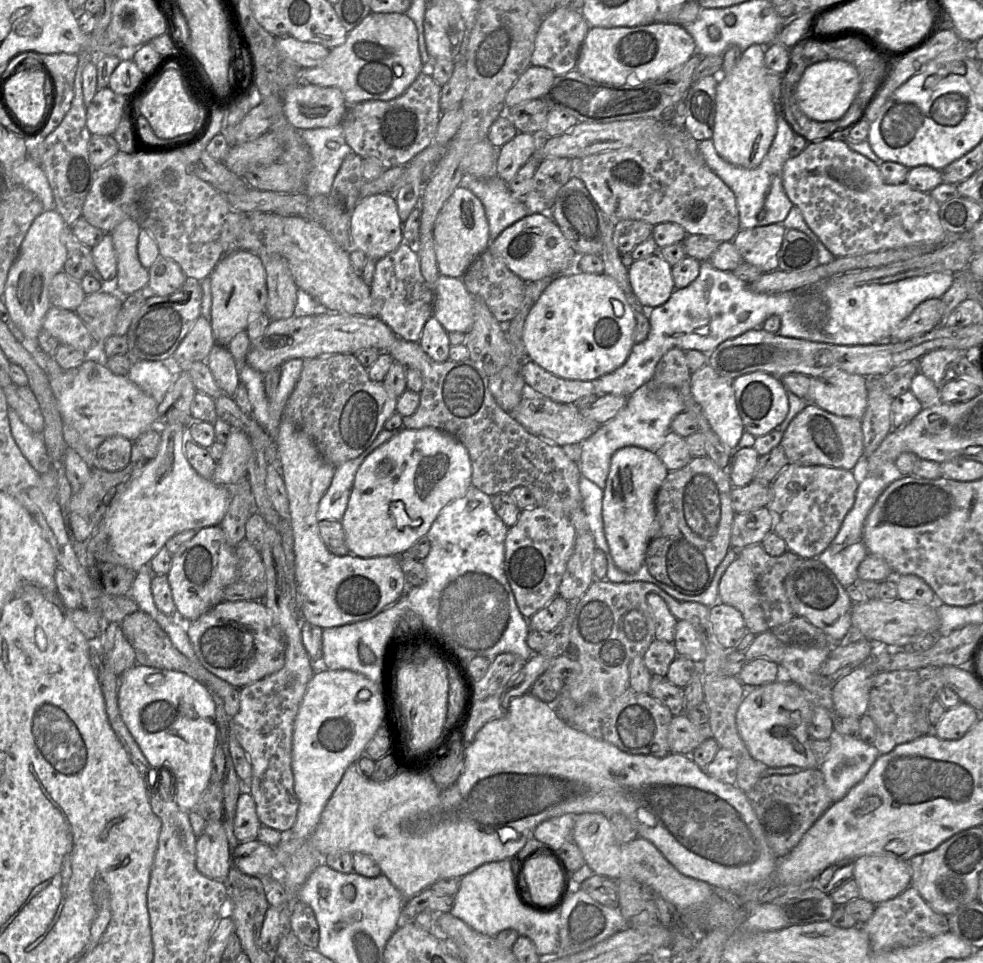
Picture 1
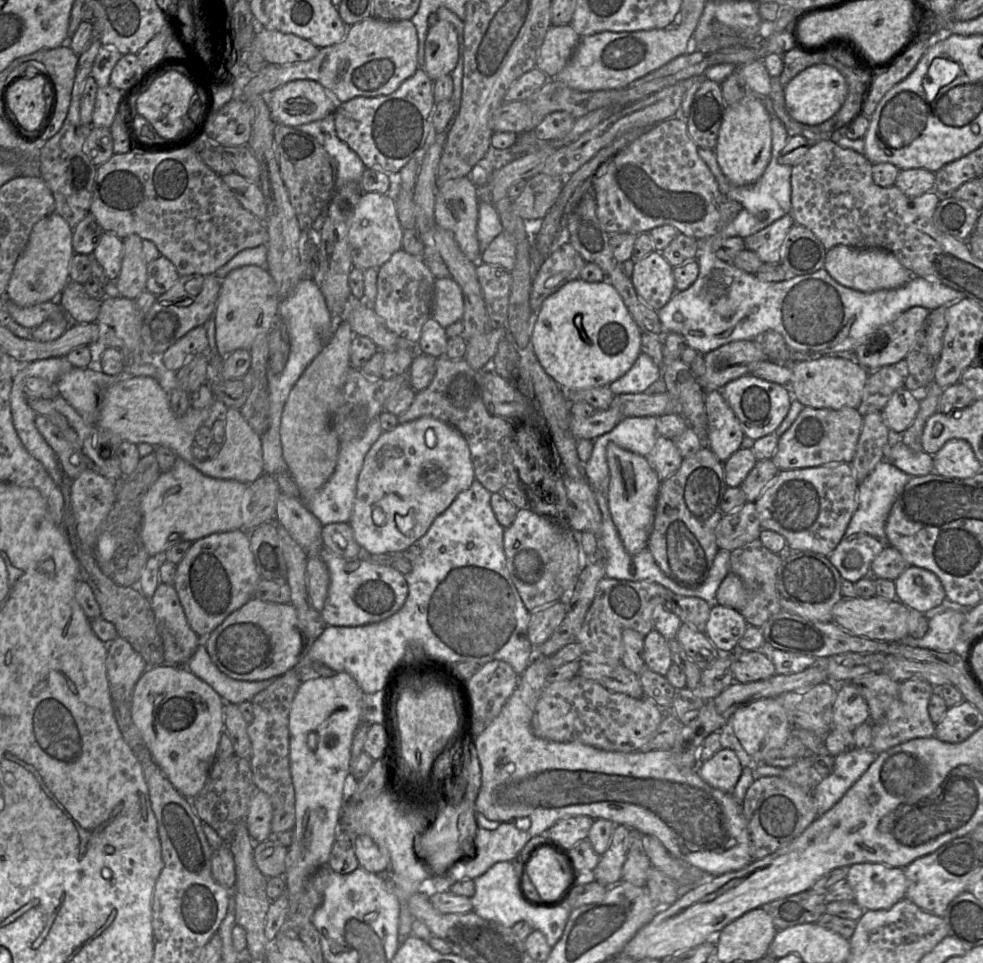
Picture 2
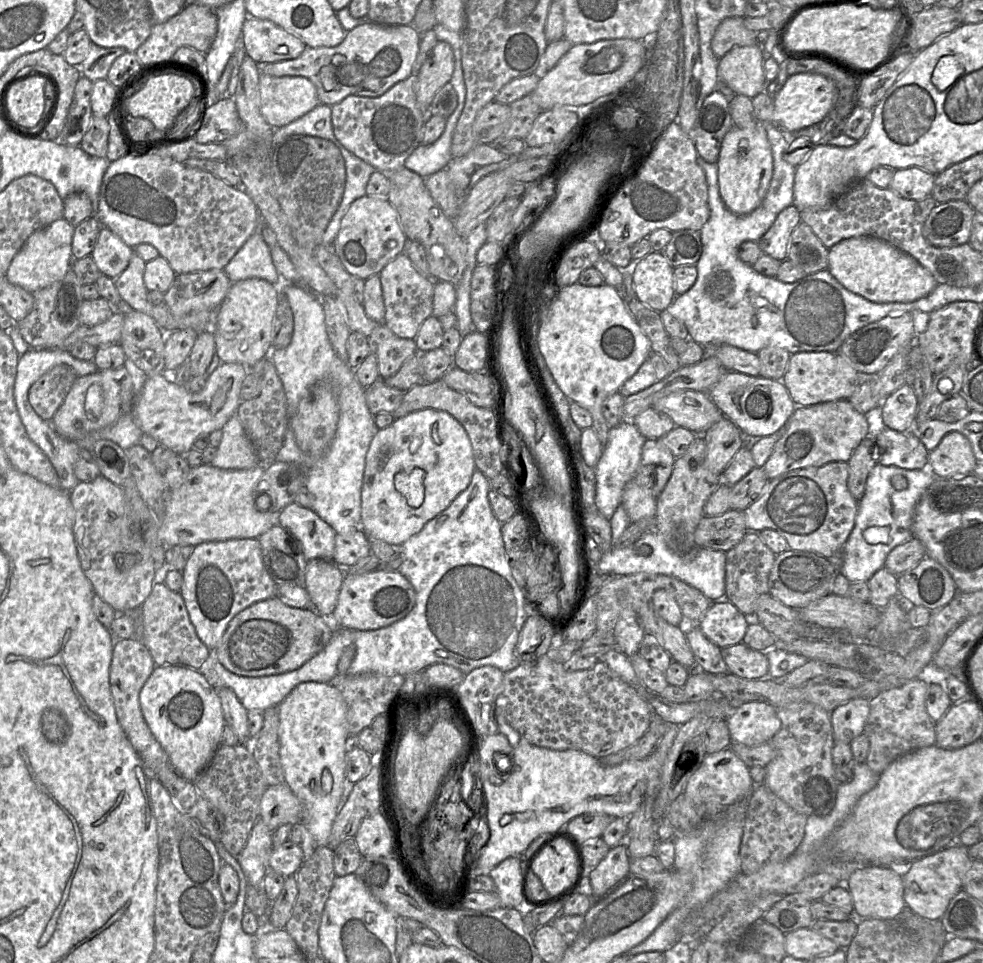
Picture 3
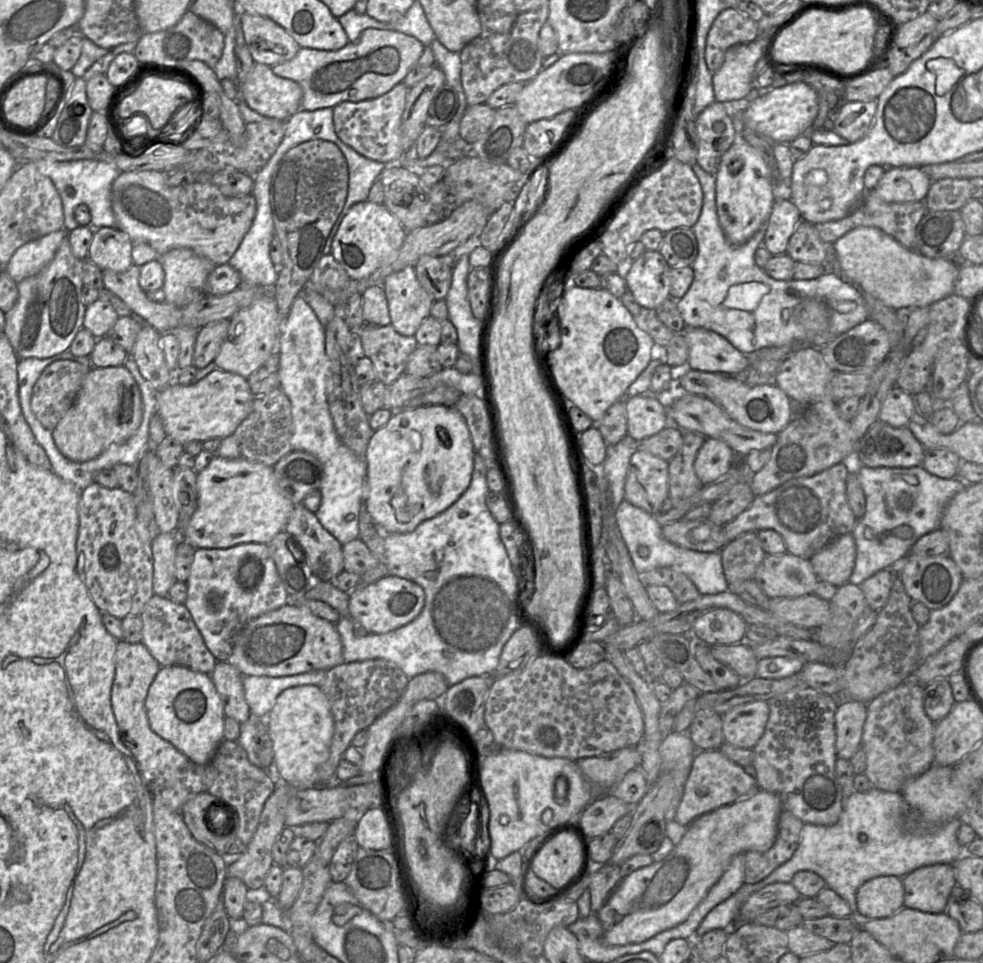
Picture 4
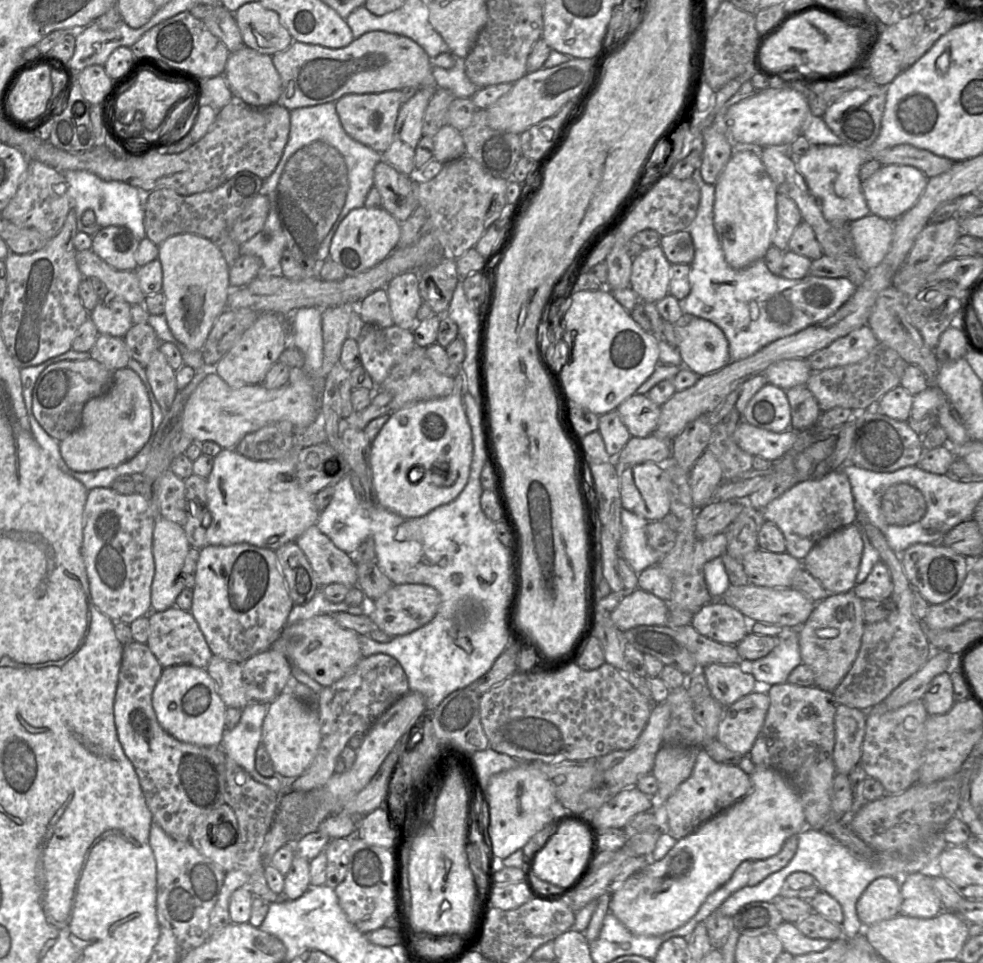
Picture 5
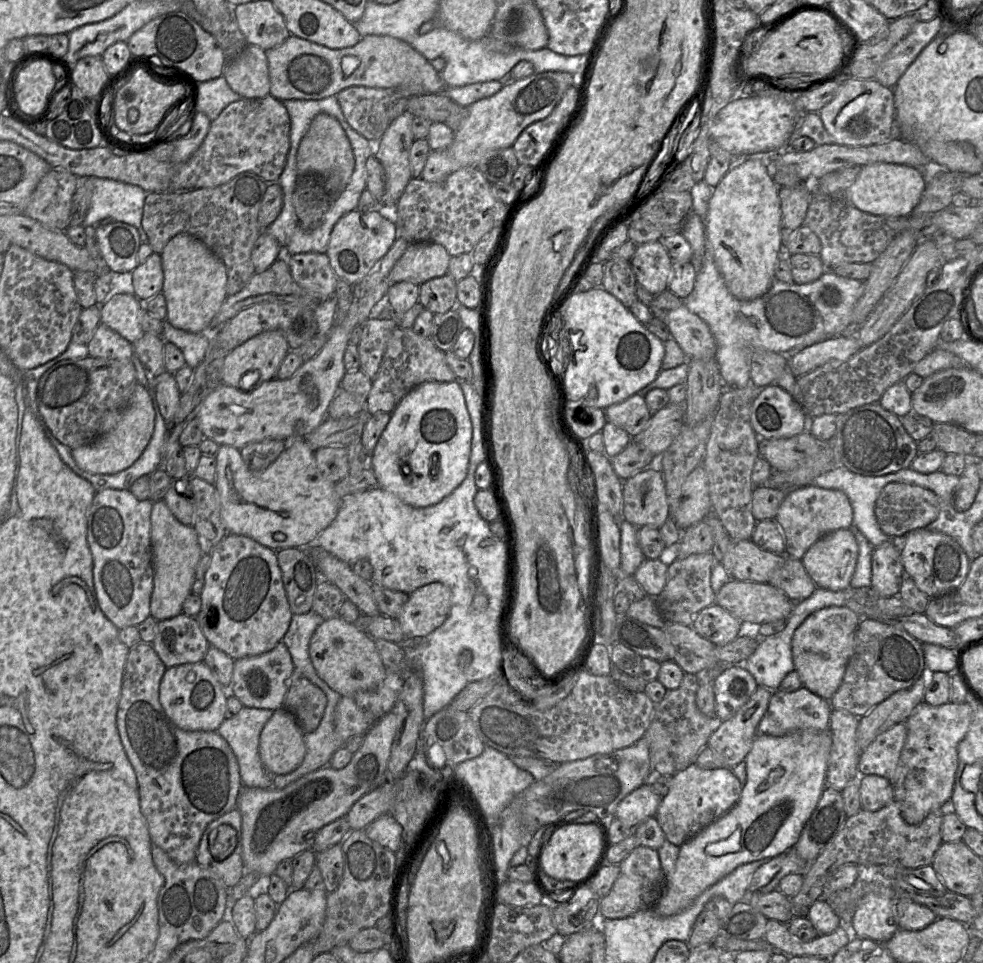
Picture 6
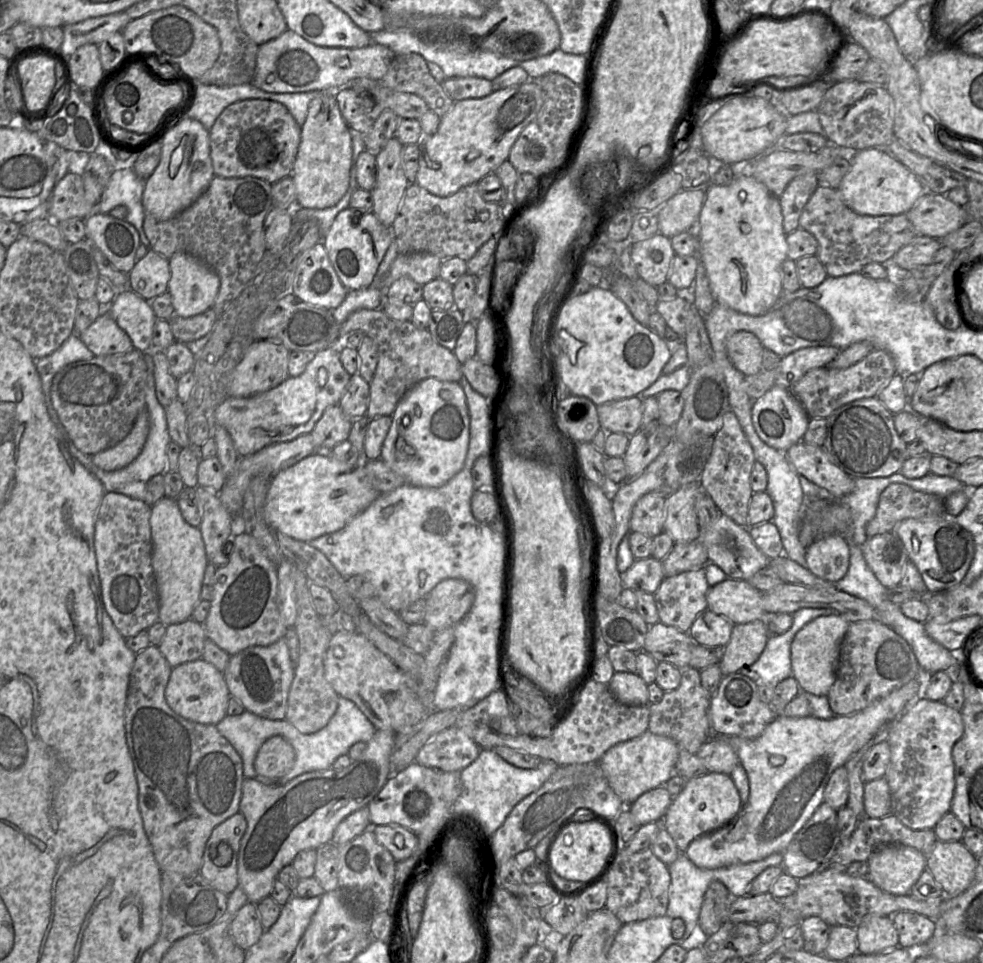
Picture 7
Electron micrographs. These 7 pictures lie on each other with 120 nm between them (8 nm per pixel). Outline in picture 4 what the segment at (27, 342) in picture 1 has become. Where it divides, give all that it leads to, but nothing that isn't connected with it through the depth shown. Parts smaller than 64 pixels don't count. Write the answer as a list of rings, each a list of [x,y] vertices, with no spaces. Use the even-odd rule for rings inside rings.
[[[61,229],[22,245],[11,257],[6,267],[7,274],[18,283],[39,273],[52,261],[68,232]]]

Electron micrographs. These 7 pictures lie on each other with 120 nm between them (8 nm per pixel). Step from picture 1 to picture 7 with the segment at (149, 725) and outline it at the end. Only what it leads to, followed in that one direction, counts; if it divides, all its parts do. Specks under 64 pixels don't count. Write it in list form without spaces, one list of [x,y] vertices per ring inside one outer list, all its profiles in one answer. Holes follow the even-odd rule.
[[[201,658],[172,668],[165,689],[165,699],[179,716],[200,724],[217,725],[227,715],[230,692],[224,672]]]

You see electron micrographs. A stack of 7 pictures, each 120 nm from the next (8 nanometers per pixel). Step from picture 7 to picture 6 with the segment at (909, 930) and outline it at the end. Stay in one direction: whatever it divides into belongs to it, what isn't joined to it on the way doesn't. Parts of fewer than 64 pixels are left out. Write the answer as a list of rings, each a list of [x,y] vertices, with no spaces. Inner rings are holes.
[[[899,895],[895,903],[896,918],[901,929],[920,930],[938,918],[929,907],[903,895]]]

